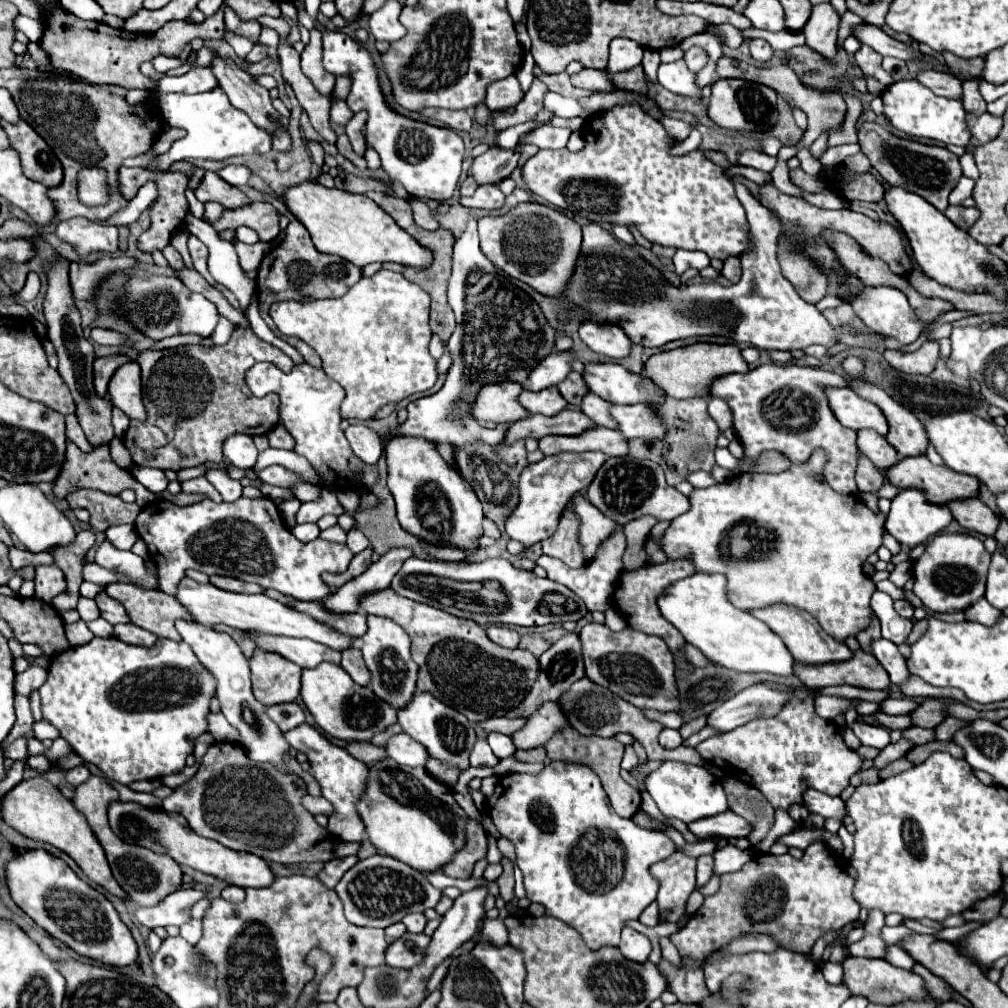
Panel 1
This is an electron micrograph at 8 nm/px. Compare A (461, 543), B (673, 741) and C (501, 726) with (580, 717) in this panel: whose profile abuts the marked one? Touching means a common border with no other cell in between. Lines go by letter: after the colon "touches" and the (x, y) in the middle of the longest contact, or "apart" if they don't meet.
A: apart
B: touches (662, 746)
C: apart

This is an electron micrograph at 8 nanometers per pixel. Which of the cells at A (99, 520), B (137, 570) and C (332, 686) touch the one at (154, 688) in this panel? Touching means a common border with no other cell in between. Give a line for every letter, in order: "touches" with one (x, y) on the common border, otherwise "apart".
A: apart
B: apart
C: apart

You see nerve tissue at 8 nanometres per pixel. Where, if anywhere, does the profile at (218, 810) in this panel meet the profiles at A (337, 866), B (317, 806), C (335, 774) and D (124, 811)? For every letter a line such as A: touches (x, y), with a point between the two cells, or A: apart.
A: touches (339, 857)
B: touches (305, 807)
C: touches (340, 838)
D: touches (212, 838)

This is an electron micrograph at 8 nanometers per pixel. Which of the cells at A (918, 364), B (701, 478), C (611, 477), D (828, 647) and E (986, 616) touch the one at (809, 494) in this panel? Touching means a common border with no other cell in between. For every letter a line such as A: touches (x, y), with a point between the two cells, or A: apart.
A: apart
B: touches (705, 487)
C: touches (684, 512)
D: touches (808, 613)
E: apart

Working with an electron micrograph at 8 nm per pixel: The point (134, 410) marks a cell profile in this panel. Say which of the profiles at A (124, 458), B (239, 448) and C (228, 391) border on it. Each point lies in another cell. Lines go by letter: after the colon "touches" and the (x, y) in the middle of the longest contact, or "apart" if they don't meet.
A: apart
B: apart
C: touches (141, 395)

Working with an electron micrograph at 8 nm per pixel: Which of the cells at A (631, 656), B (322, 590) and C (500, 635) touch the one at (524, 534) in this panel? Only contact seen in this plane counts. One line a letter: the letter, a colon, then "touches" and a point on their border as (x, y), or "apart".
A: apart
B: apart
C: apart

